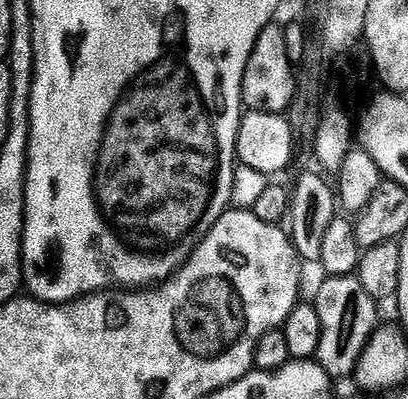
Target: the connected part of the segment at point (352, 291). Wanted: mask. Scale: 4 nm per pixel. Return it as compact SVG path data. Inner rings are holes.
M358 275L327 276L313 298L313 305L321 322L320 341L314 359L326 370L328 376L350 377L372 333L380 325L376 300L365 294Z

